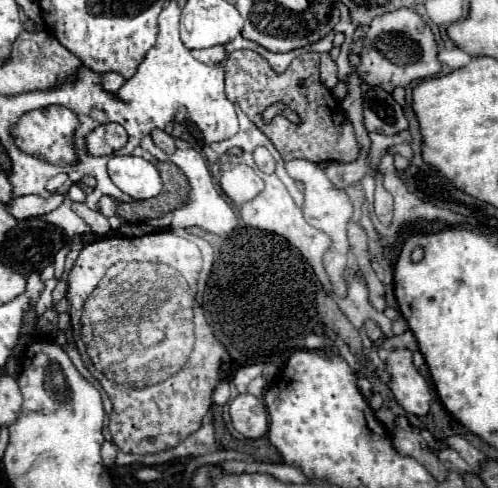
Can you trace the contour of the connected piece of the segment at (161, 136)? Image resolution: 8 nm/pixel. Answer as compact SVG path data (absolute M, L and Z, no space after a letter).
M153 130L151 138L153 138L155 146L161 148L165 154L173 154L175 152L175 140L165 130Z

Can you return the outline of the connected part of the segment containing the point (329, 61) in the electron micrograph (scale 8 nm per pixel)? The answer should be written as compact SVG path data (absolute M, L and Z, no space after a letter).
M329 52L321 54L319 76L321 76L325 88L327 88L329 92L333 92L333 88L335 88L335 84L337 84L337 66L335 66L335 62L333 62L333 58L331 58Z

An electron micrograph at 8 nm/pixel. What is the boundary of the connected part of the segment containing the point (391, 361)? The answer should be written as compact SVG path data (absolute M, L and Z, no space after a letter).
M393 350L387 358L387 372L391 374L389 388L395 400L415 416L427 414L431 408L431 394L425 378L411 364L411 350Z

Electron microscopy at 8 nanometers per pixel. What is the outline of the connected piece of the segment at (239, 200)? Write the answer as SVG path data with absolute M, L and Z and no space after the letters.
M237 164L225 170L219 178L219 184L221 184L221 190L231 198L235 206L245 204L247 200L255 198L263 190L263 180L247 164Z

